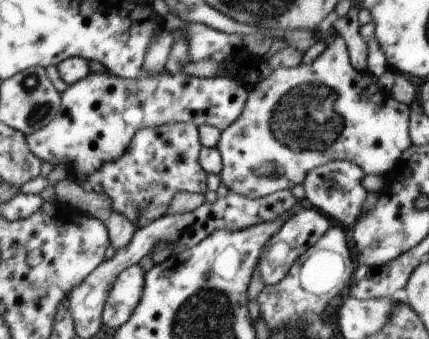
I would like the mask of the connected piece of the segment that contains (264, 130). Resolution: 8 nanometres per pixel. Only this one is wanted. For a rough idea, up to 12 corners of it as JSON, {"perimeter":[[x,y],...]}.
{"perimeter":[[336,35],[248,87],[219,180],[251,199],[336,161],[384,178],[410,104]]}

